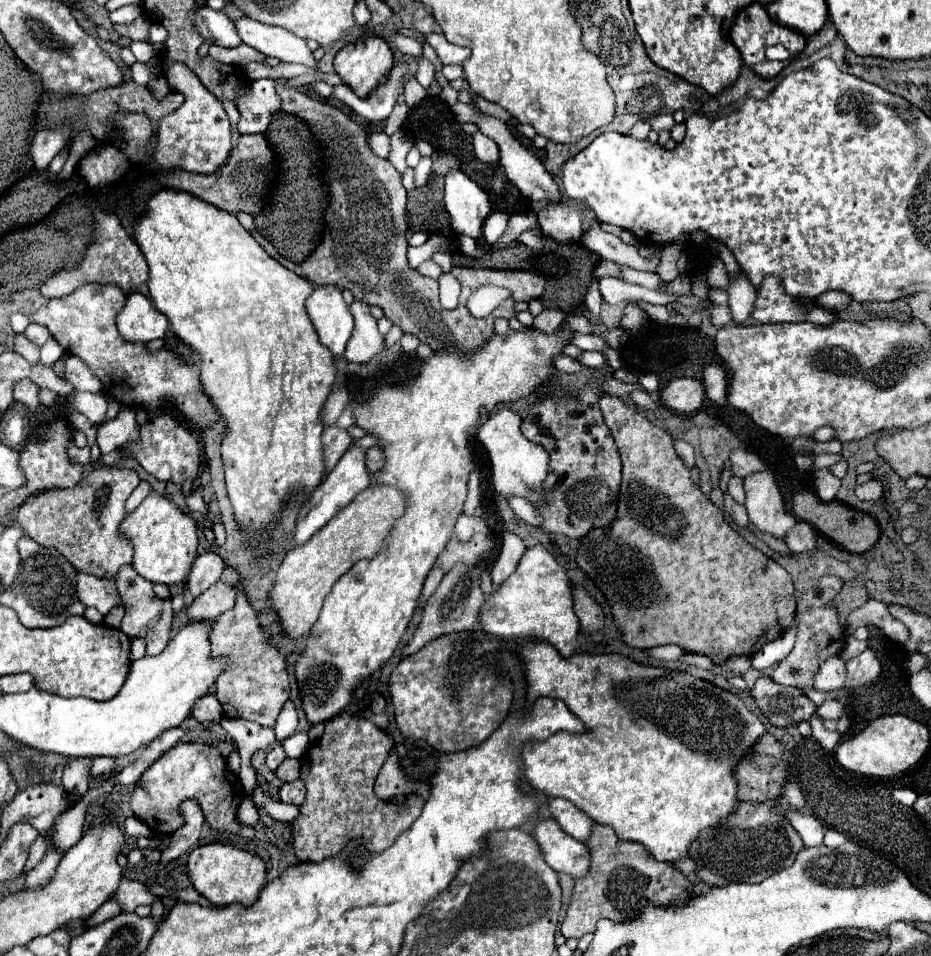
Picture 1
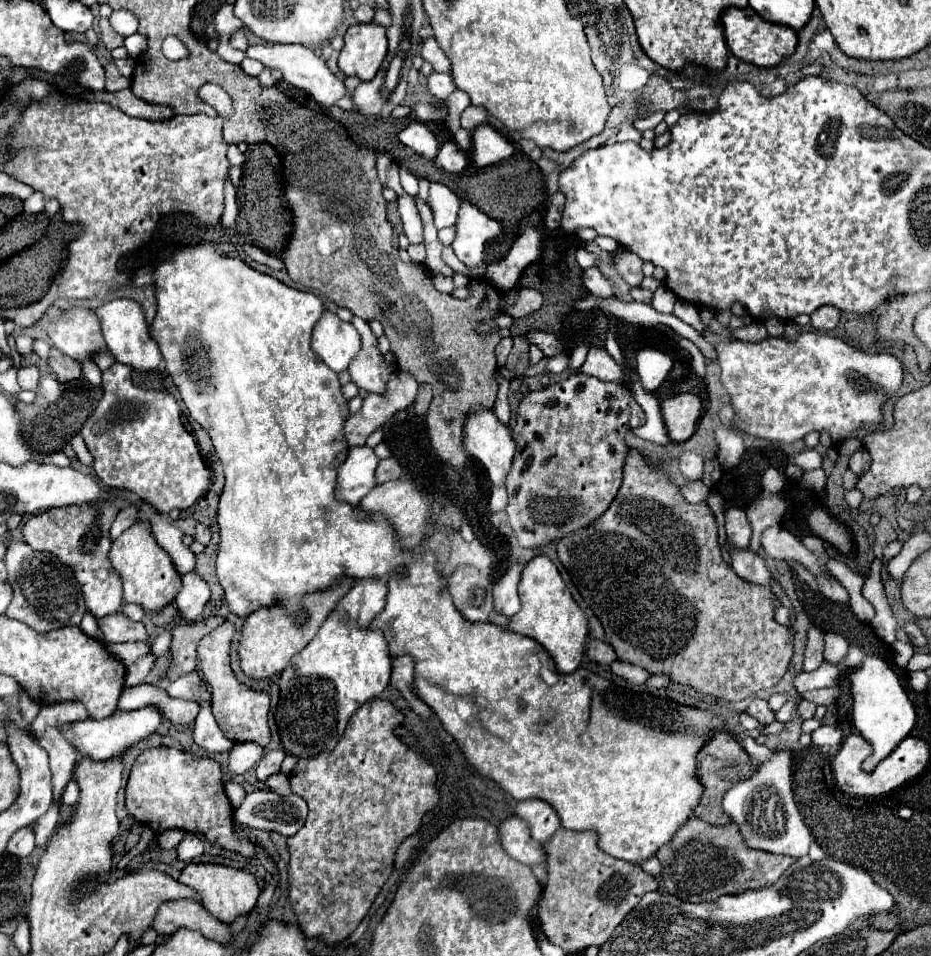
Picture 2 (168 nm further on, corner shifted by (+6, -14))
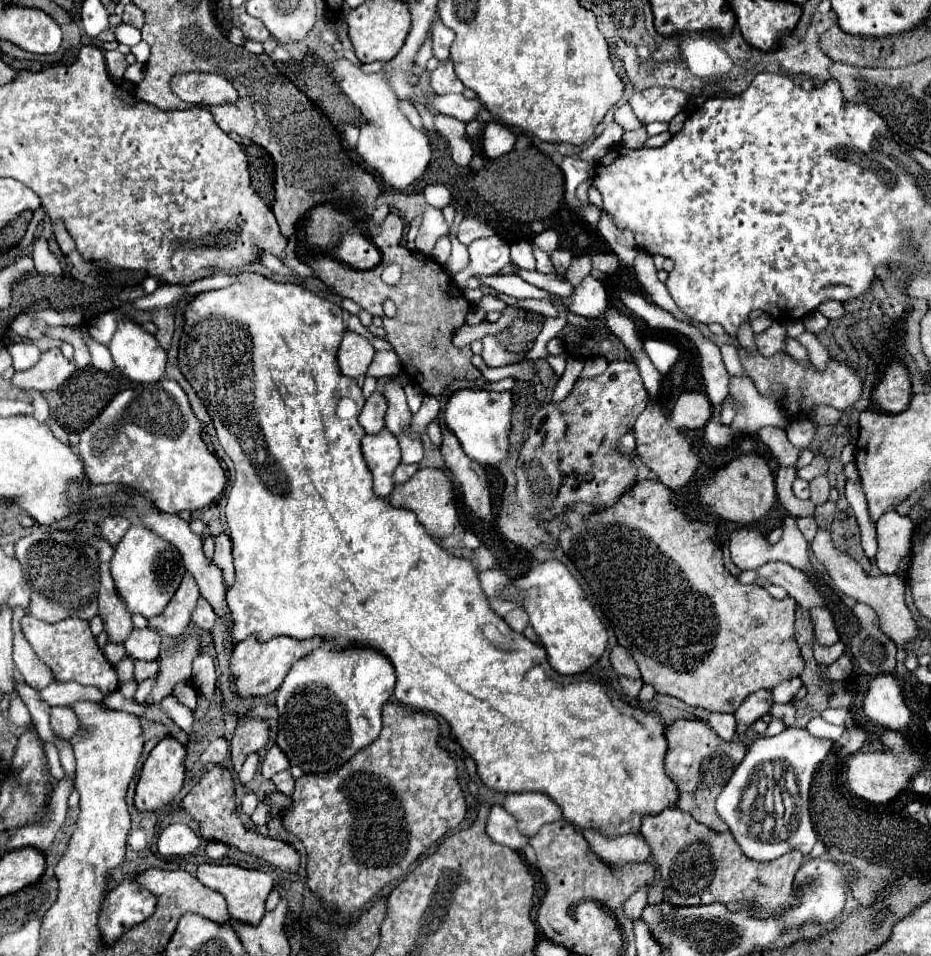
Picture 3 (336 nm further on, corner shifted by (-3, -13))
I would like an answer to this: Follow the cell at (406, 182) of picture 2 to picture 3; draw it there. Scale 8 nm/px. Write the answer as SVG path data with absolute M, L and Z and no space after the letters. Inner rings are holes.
M431 183L431 185L427 185L425 187L425 191L423 191L423 195L425 195L425 201L429 203L429 205L437 205L437 207L443 207L443 205L449 205L449 189L445 187L445 185L441 185L441 183Z

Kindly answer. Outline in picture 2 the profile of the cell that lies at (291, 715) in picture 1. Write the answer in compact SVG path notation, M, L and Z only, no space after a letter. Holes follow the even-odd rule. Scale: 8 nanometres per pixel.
M238 742L232 746L230 756L228 756L228 774L230 776L240 776L244 772L248 772L252 766L258 764L258 760L262 758L264 748L254 748L252 742Z

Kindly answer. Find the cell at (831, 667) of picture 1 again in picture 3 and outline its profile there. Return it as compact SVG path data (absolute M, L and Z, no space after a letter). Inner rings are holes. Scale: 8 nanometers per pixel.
M799 677L779 683L779 685L771 691L771 695L773 695L773 703L789 703L789 701L793 699L793 695L795 695L801 687L803 687L803 683L801 683Z

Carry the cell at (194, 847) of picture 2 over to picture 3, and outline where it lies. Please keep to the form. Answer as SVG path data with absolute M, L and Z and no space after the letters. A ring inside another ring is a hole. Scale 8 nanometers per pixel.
M211 841L207 847L205 847L205 855L209 857L209 859L221 859L225 853L227 853L227 845L221 845L221 843L215 843L215 841Z

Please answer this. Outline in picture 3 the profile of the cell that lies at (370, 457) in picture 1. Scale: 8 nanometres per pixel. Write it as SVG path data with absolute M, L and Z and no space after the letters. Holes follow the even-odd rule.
M399 463L397 465L397 469L395 469L395 473L393 473L393 481L395 483L403 483L403 481L407 481L415 471L419 469L419 465L405 465L405 463Z

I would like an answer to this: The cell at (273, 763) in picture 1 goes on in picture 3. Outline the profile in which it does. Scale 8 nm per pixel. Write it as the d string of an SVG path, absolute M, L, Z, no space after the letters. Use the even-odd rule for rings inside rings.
M273 745L273 747L269 749L269 753L267 753L263 765L261 765L261 773L263 773L265 779L271 779L275 773L285 771L285 769L289 769L287 755L285 755L277 745Z

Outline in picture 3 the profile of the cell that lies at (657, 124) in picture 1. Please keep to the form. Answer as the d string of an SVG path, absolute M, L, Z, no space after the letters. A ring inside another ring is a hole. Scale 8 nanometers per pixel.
M651 87L635 91L633 97L629 99L629 105L643 125L653 121L669 123L679 111L683 111L685 95L677 89Z

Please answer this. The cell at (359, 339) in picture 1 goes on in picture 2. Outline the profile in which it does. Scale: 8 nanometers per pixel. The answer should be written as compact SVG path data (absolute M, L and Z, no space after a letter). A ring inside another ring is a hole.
M352 316L352 324L362 334L362 350L358 352L358 358L354 358L354 362L348 368L352 382L356 382L366 392L384 394L386 382L390 378L390 370L384 358L380 356L380 352L376 350L376 336L372 334L366 320Z

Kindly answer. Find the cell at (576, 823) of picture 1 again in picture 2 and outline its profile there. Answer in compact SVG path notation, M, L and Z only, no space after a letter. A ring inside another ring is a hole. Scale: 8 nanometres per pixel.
M522 800L514 806L514 814L528 824L530 836L538 842L546 842L560 828L556 810L544 800Z

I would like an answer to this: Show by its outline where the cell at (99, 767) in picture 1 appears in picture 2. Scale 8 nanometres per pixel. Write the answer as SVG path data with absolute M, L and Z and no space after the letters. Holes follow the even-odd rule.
M70 780L66 785L64 790L64 794L62 794L62 804L66 804L66 808L70 808L70 806L74 805L80 794L80 789L76 781Z

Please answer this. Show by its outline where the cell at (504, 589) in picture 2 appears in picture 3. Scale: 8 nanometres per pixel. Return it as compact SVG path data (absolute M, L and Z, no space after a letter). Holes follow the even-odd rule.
M517 607L517 609L513 609L513 611L509 611L509 613L505 615L505 621L507 621L507 625L509 625L513 631L523 633L525 625L529 623L529 617L527 617L527 611L525 611L523 607Z

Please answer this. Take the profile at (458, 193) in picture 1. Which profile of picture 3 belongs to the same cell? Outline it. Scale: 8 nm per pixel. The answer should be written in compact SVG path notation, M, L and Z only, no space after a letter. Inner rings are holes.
M483 237L475 239L469 245L469 261L471 265L453 275L452 281L458 289L467 288L469 277L473 275L495 275L499 269L509 265L509 245L501 237Z

